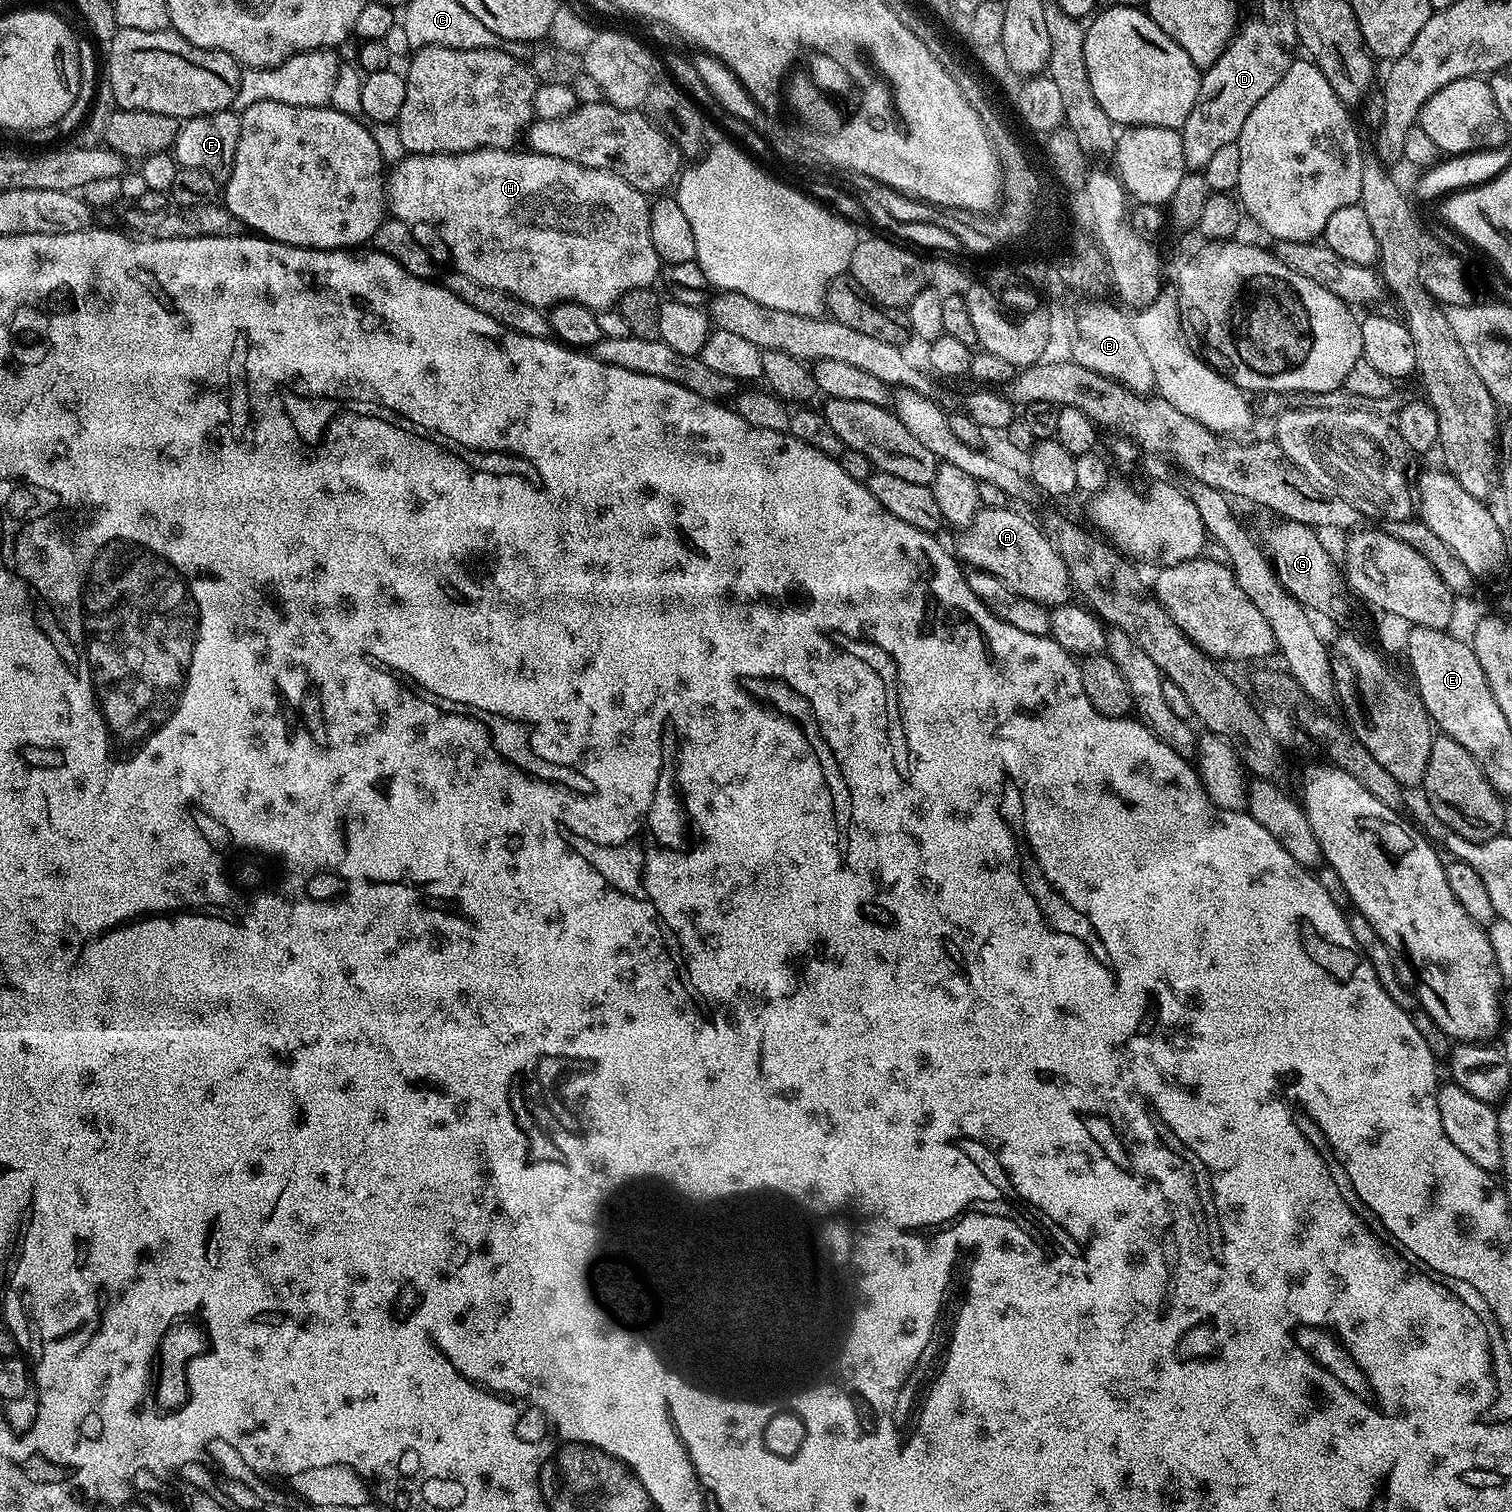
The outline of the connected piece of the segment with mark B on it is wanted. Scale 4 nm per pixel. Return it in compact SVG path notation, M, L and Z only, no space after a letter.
M1100 308L1089 312L1079 324L1079 333L1070 340L1071 359L1086 366L1086 370L1094 370L1094 374L1102 374L1111 380L1117 380L1132 392L1148 394L1156 387L1154 370L1150 366L1150 358L1142 351L1142 342L1138 342L1138 334L1134 334L1132 320L1123 311L1113 312L1111 308Z

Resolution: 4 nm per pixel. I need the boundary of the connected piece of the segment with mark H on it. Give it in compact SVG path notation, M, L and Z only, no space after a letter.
M480 148L477 152L464 152L458 156L413 156L408 154L398 167L390 174L390 183L386 188L386 200L395 219L406 220L413 226L429 224L440 235L442 243L452 255L455 271L466 274L482 286L502 290L530 306L547 310L563 300L578 302L593 310L608 310L613 307L627 291L635 288L652 288L662 272L662 262L654 250L650 234L650 200L643 192L630 186L625 180L619 180L613 172L603 172L597 168L584 168L574 162L566 162L553 156L539 156L538 153L506 148Z

